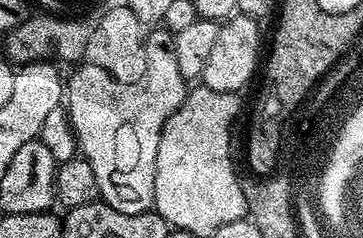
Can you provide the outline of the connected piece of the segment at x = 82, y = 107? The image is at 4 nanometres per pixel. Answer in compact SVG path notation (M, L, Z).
M163 26L152 31L152 48L148 48L148 80L144 80L140 88L108 88L108 84L104 84L104 72L100 72L100 68L91 68L87 62L81 63L75 69L77 72L66 80L68 120L72 123L72 132L80 147L79 155L90 162L90 170L94 170L99 199L122 214L151 212L156 203L154 174L158 162L160 131L180 108L186 95L186 81L182 70L178 70L178 58L174 58L172 37L173 33Z

